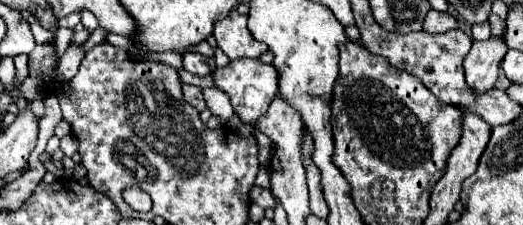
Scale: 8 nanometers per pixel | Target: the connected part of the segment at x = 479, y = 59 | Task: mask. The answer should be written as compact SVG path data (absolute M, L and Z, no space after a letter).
M504 36L484 42L474 40L472 50L464 58L466 84L474 90L474 94L484 94L494 88L500 64L507 51Z

